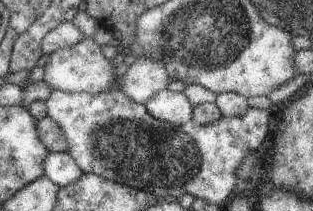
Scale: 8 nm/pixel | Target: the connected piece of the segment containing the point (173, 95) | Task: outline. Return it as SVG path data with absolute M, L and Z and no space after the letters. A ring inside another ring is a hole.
M159 90L143 105L150 116L176 126L183 125L193 117L193 106L184 91Z

